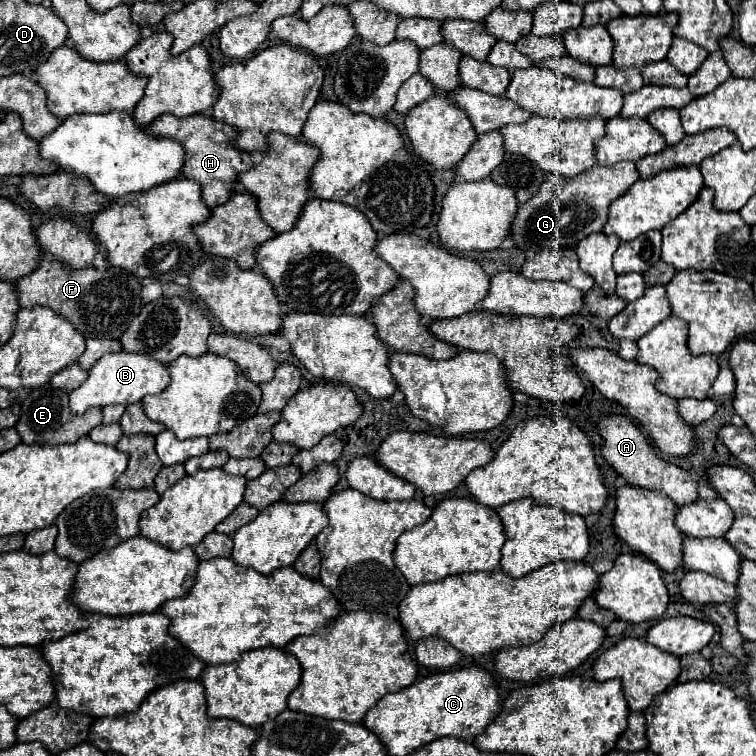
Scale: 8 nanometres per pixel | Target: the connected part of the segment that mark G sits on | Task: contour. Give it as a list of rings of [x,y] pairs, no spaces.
[[[618,163],[610,167],[596,165],[576,177],[548,177],[538,195],[528,203],[520,205],[518,215],[512,223],[512,241],[524,251],[574,247],[580,239],[592,233],[600,233],[608,219],[608,209],[614,199],[624,195],[640,179],[636,163]]]

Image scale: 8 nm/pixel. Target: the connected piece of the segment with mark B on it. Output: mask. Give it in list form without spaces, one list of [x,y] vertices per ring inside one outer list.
[[[108,353],[104,355],[90,371],[86,383],[82,383],[76,391],[70,393],[70,409],[74,415],[82,415],[90,407],[106,407],[114,403],[130,405],[146,395],[162,393],[170,383],[168,367],[144,353]]]

